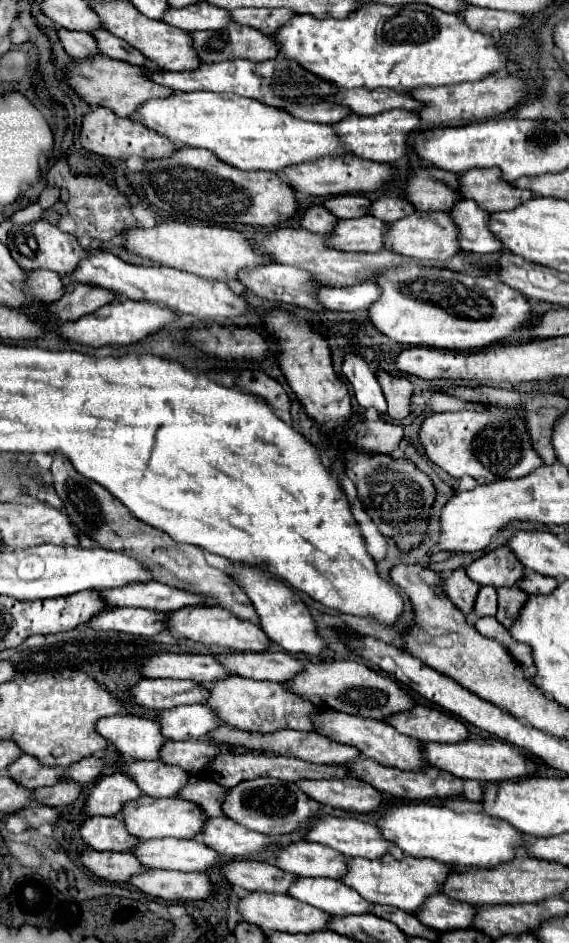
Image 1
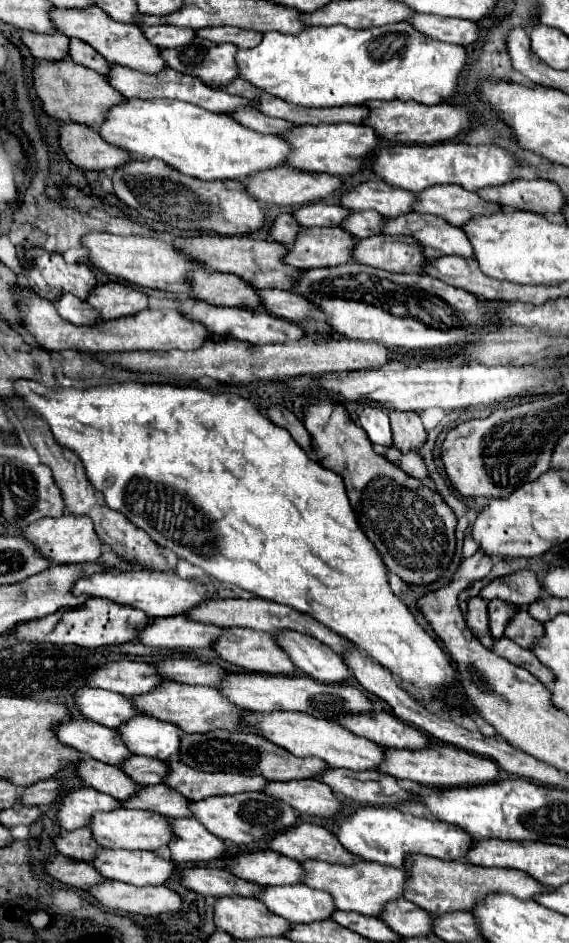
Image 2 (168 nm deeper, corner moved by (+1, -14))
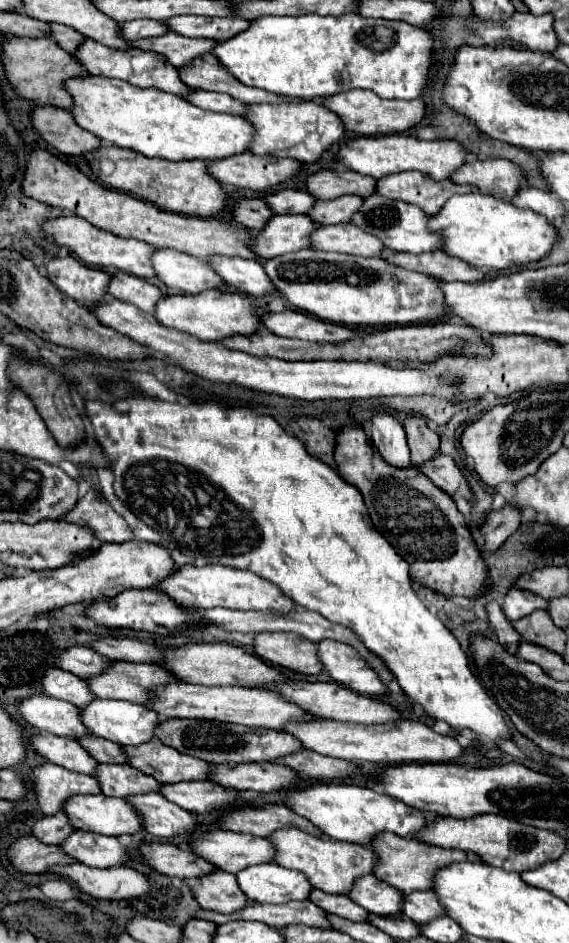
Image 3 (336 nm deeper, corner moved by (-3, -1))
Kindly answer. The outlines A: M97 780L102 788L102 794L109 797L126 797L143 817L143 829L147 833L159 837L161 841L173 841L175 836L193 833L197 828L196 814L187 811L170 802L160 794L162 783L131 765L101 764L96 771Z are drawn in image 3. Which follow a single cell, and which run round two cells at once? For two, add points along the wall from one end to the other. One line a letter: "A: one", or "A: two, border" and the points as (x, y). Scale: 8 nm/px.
A: two, border (159, 793), (135, 793), (127, 798)

